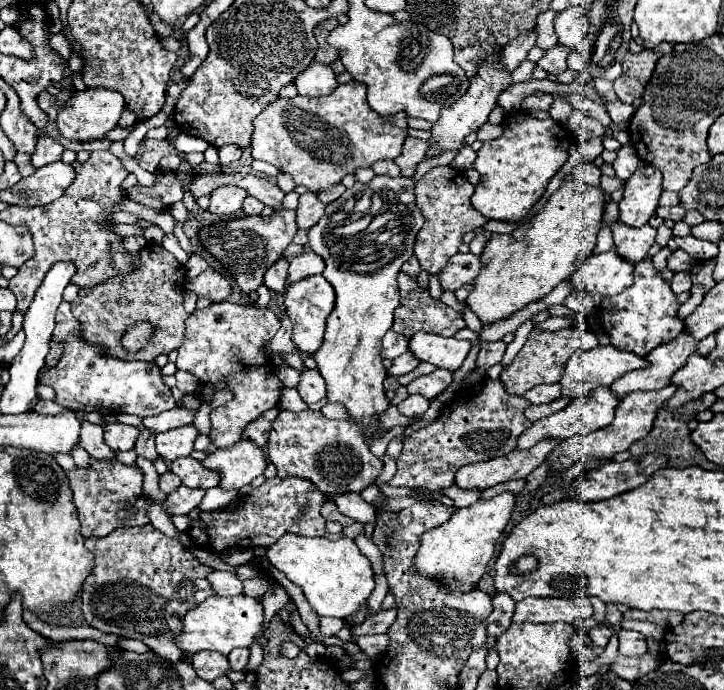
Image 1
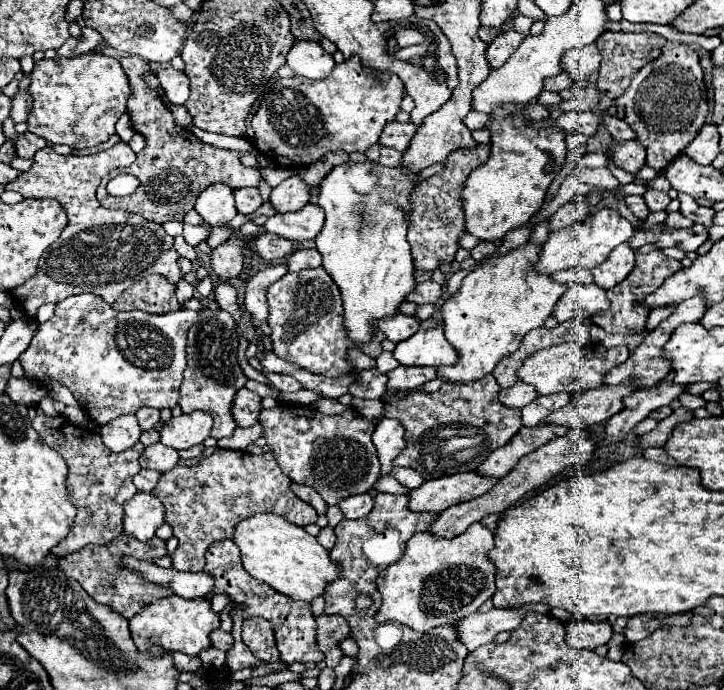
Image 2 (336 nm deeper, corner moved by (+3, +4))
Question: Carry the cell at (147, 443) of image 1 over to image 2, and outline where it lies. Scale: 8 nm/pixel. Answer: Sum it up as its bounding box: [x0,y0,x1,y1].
[136,407,160,431]

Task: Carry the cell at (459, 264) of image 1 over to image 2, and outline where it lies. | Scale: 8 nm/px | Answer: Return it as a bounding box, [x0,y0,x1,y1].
[406,279,442,305]

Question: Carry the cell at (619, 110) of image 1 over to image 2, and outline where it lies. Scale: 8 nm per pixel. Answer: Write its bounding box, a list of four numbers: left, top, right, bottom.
[604,113,636,141]

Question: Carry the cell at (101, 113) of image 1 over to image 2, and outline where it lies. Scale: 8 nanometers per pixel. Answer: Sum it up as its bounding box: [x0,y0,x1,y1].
[28,53,130,149]

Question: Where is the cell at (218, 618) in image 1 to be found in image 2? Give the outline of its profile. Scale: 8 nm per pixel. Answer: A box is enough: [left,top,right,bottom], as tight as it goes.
[130,595,220,655]

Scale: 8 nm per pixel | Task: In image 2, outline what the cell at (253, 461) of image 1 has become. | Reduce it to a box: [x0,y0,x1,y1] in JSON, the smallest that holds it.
[180,307,246,439]

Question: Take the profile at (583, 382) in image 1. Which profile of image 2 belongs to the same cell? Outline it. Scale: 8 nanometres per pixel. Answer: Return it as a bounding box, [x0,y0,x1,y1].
[516,343,630,397]

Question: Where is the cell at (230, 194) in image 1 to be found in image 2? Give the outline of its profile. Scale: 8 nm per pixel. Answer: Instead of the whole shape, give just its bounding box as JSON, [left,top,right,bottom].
[194,183,238,227]

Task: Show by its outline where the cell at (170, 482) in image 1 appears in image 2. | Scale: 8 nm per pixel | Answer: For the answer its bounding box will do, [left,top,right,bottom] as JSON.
[134,469,158,493]

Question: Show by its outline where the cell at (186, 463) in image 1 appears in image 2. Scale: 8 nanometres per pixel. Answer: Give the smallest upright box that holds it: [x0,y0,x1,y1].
[138,443,180,473]

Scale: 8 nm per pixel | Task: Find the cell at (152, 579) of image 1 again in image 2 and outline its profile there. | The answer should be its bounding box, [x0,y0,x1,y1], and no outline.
[58,535,172,619]

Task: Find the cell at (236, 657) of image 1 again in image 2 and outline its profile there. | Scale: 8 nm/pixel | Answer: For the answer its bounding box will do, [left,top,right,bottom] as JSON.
[210,627,234,651]

